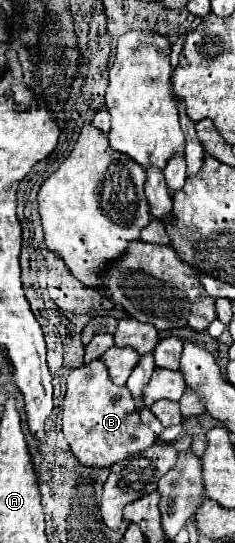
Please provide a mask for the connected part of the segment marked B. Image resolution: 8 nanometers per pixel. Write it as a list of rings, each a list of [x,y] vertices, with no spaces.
[[[97,358],[91,364],[85,364],[81,368],[75,368],[67,378],[67,392],[63,402],[63,414],[61,414],[61,430],[71,446],[71,452],[79,458],[85,466],[113,466],[115,462],[127,458],[133,452],[143,452],[147,446],[155,442],[153,430],[145,430],[143,422],[139,420],[139,414],[135,412],[135,404],[131,398],[131,392],[123,386],[115,386],[107,374],[107,366],[101,358]]]

